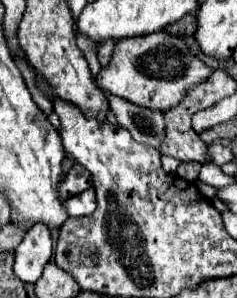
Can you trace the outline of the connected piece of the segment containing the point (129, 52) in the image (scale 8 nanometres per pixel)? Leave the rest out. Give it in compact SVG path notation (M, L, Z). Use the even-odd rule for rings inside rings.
M164 30L156 34L124 38L114 44L110 64L96 76L96 86L108 94L120 96L130 104L150 110L168 110L180 102L186 90L204 82L212 70L192 56L180 38L172 38Z

